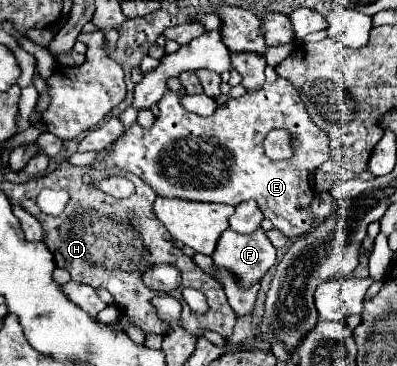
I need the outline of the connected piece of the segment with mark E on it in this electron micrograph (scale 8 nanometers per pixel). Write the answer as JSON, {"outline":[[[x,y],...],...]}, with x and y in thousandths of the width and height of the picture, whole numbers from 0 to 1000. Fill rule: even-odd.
{"outline":[[[673,180],[673,219],[657,246],[597,273],[572,273],[521,322],[466,301],[451,284],[451,257],[421,246],[385,344],[365,355],[345,333],[330,339],[330,350],[275,404],[264,432],[239,437],[229,459],[330,470],[401,536],[421,541],[557,552],[582,563],[642,546],[662,590],[678,596],[698,628],[743,650],[763,645],[788,617],[778,557],[793,525],[778,503],[778,475],[819,437],[829,437],[829,366],[778,322],[748,240],[728,219],[698,208],[693,186]],[[688,350],[718,350],[753,383],[738,432],[678,437],[668,426],[657,388]]]}

